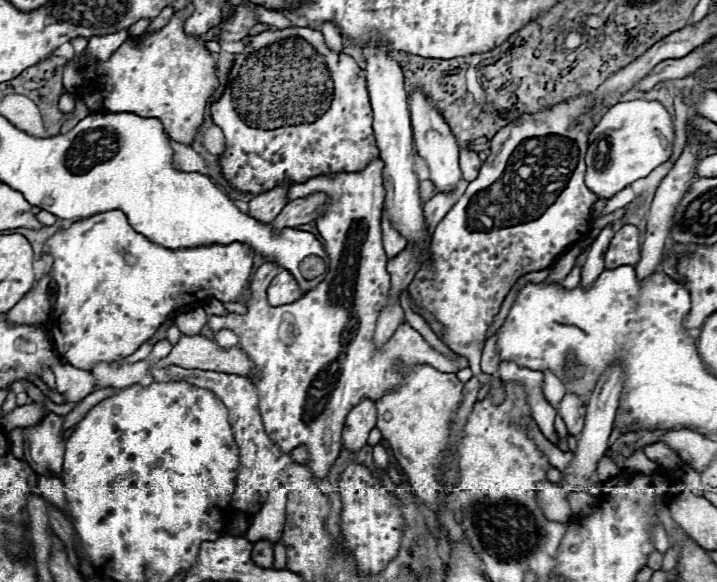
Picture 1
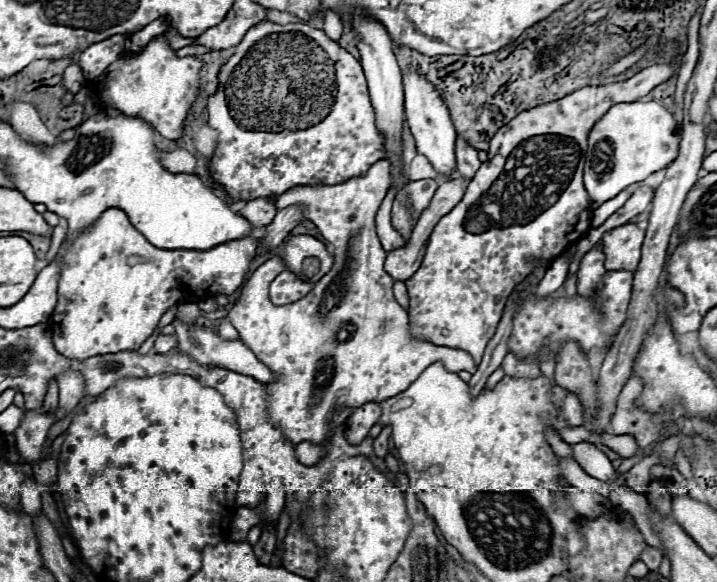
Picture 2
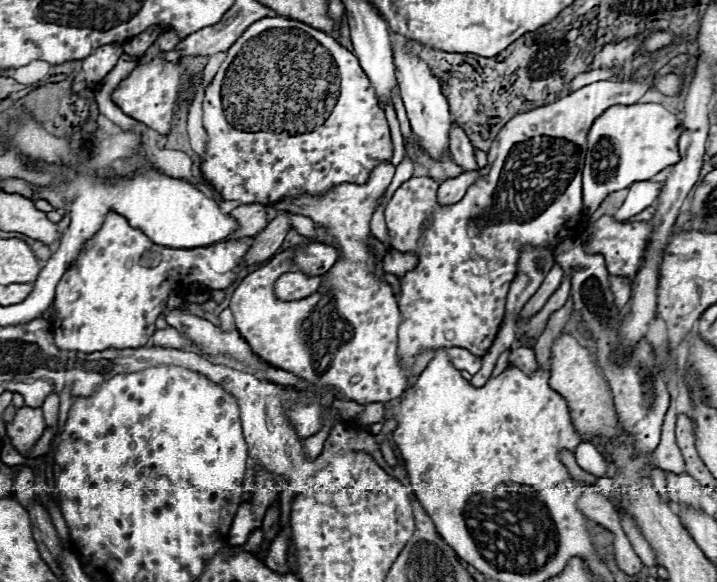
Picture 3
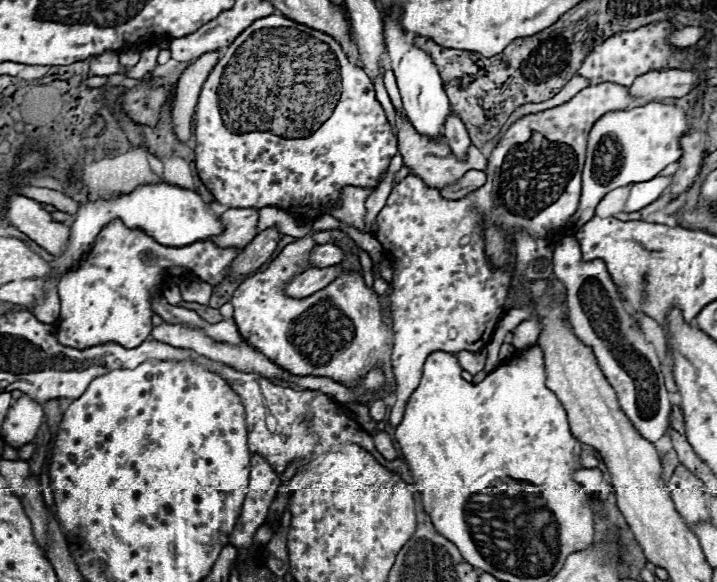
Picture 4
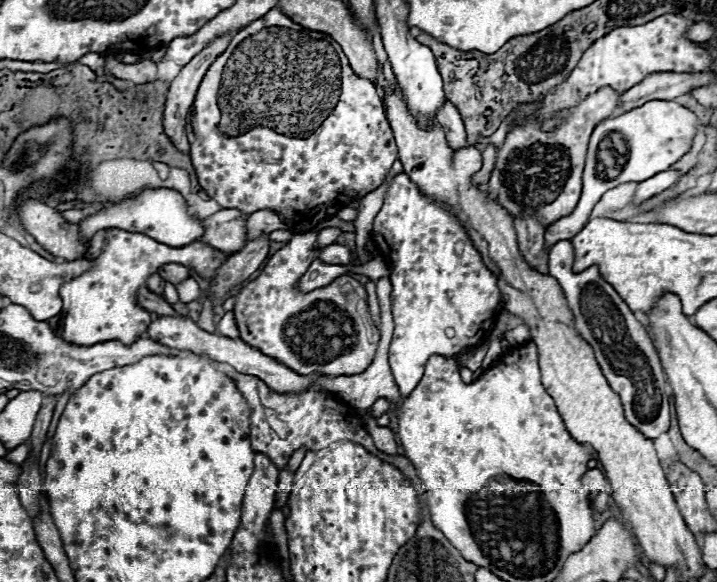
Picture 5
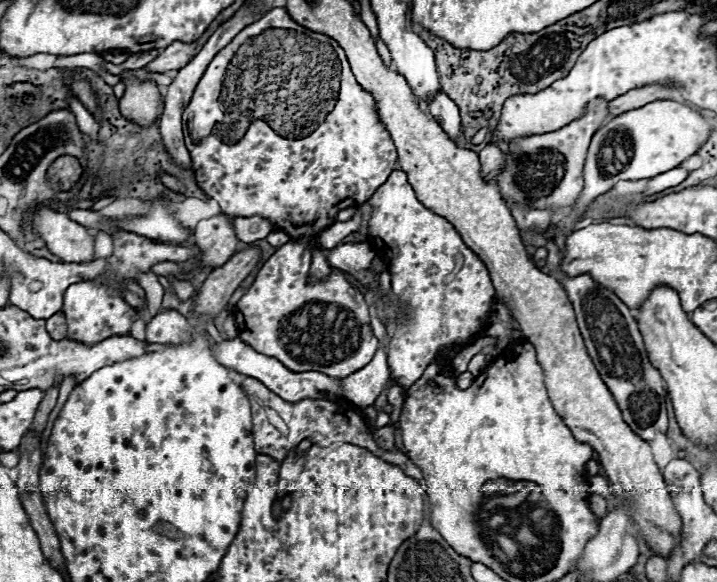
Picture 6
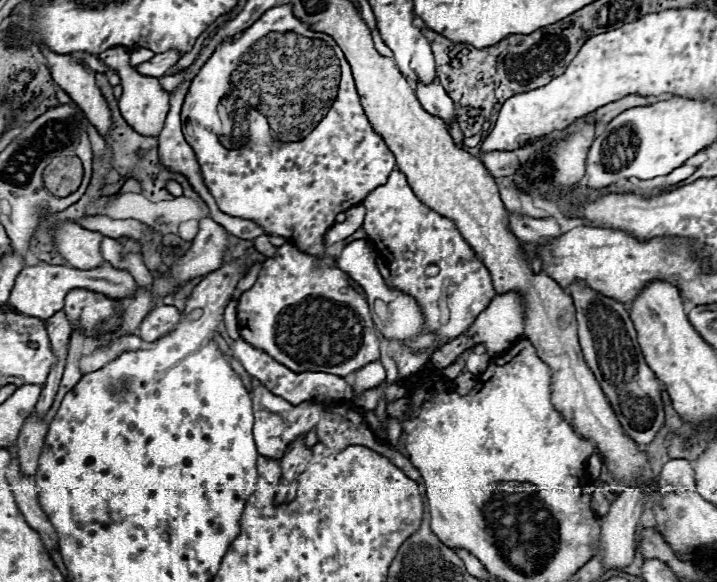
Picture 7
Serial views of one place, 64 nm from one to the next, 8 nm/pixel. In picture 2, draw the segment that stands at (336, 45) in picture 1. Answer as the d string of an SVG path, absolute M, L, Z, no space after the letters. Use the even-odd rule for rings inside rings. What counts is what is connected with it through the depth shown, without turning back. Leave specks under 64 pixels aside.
M328 10L324 14L324 32L332 38L332 40L340 40L340 34L342 34L342 20L340 20L340 14L334 12L334 10Z

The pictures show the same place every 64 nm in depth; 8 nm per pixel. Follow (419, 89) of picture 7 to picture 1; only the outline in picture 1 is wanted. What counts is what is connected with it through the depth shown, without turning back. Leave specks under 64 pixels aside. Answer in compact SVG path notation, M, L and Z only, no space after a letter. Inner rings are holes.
M466 148L460 150L460 170L462 170L462 178L464 180L472 182L478 176L480 166L482 166L482 162L480 162L480 158L478 158L476 152L466 150Z

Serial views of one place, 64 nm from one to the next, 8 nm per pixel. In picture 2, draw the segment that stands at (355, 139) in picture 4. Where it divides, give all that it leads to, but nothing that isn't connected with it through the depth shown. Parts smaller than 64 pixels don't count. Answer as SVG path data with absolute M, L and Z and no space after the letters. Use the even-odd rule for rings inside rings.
M270 20L258 22L258 26L252 26L242 42L236 46L236 52L228 58L228 62L220 68L218 74L218 90L216 94L208 96L208 126L218 132L216 150L210 158L208 170L210 176L226 190L230 198L236 200L250 200L250 198L270 198L280 196L286 190L294 186L318 186L318 184L338 184L350 178L362 178L366 170L378 162L388 158L384 148L384 136L376 128L374 108L370 104L370 94L366 86L366 78L362 72L360 62L340 48L334 40L330 40L322 30L314 30L306 24L276 24ZM290 30L298 30L306 34L310 40L316 40L322 50L326 50L326 58L334 62L336 70L336 84L338 94L334 102L334 110L310 130L298 130L290 132L284 130L281 133L250 132L236 126L236 122L230 118L228 108L224 106L224 84L230 78L238 62L246 56L246 50L250 46L270 34L284 34Z

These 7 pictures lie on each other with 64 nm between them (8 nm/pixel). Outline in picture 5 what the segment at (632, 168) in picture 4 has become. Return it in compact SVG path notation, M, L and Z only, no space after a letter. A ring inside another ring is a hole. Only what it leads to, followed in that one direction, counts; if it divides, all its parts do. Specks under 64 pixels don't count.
M652 100L616 118L602 120L590 138L586 168L582 176L584 188L578 206L568 216L546 228L546 248L558 240L570 240L574 234L578 234L578 230L582 230L582 226L588 222L594 204L610 188L622 182L644 182L676 164L684 154L690 152L698 124L700 120L692 110L672 100Z

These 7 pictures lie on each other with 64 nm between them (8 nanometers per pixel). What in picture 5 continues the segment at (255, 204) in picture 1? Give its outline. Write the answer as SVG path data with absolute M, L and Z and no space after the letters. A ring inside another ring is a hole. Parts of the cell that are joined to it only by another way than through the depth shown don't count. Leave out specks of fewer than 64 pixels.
M220 210L220 212L204 218L202 220L204 234L202 234L200 242L208 244L210 248L214 248L226 256L238 252L246 244L246 238L244 238L246 218L248 218L248 214L244 214L240 210Z

